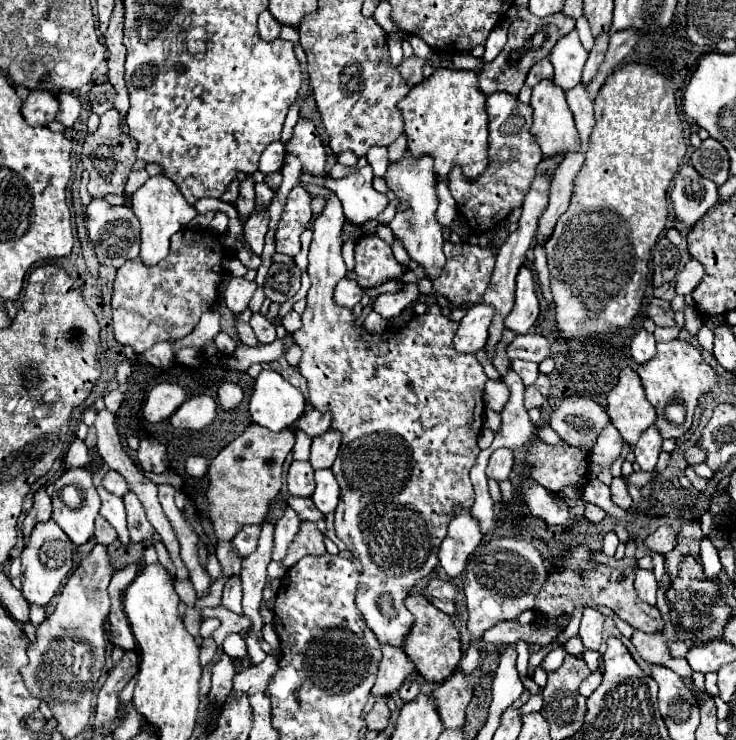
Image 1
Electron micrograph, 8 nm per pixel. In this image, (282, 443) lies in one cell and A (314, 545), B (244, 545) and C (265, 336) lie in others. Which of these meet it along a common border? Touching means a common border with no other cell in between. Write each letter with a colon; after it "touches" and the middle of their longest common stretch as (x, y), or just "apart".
A: apart
B: touches (243, 526)
C: apart

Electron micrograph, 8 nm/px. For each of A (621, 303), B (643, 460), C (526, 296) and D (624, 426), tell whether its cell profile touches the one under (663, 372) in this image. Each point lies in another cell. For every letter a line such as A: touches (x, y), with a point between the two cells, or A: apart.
A: apart
B: touches (658, 431)
C: apart
D: touches (646, 396)

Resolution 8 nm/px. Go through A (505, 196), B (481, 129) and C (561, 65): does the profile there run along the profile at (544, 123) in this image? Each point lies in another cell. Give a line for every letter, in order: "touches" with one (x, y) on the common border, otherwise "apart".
A: touches (532, 134)
B: apart
C: touches (557, 85)

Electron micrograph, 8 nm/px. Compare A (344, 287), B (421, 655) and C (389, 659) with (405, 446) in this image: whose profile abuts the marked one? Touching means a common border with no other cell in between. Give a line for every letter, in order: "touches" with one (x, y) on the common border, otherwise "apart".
A: touches (333, 295)
B: touches (412, 615)
C: touches (392, 645)

